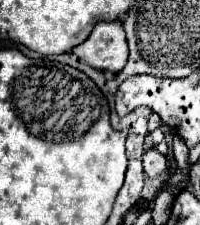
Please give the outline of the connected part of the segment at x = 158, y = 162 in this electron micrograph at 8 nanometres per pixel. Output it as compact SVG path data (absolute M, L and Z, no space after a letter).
M154 148L152 150L146 150L144 152L144 172L148 178L158 178L158 176L164 176L168 174L168 158L158 154Z

